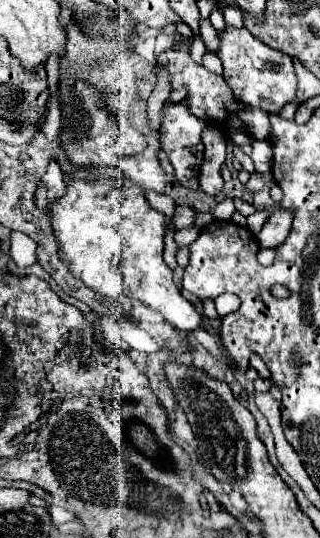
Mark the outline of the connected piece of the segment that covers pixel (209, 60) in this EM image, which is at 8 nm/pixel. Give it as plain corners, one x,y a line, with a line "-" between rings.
206,52
206,54
204,54
202,64
204,64
210,72
214,72
214,74
222,74
222,62
220,62
220,58
218,58
218,56
214,56
214,54

